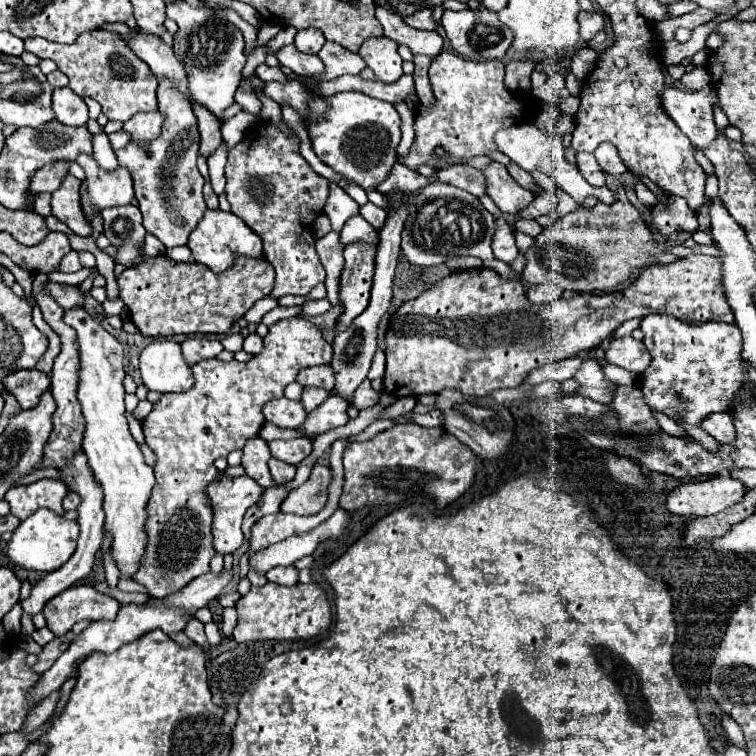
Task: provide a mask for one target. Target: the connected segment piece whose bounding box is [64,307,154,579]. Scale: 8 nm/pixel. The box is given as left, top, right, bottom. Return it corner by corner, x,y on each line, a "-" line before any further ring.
70,309
64,313
64,321
76,329
78,333
78,345
80,345
80,385
78,385
78,401
82,405
82,413
86,419
86,431
84,431
84,441
82,449
88,457
88,465
94,473
94,479
102,487
104,499
102,499
102,509
104,509
104,529
112,535
110,543
110,555
120,569
120,577
134,579
134,573
140,569
144,551
146,551
146,503
150,499
150,491
154,487
154,471
152,467
146,465
142,451
138,443
132,439
126,417
124,417
124,365
122,365
122,345
114,335
110,335
98,321
94,321
84,309

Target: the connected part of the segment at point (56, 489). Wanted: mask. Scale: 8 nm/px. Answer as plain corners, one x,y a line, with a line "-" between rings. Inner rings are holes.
40,479
30,485
20,485
10,491
6,491
6,501
10,505
10,513
24,521
28,515
32,515
36,509
46,507
52,509
58,515
64,515
62,499
66,497
68,489
58,479

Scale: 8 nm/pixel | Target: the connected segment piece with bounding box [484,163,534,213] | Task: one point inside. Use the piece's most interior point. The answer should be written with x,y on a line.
510,198

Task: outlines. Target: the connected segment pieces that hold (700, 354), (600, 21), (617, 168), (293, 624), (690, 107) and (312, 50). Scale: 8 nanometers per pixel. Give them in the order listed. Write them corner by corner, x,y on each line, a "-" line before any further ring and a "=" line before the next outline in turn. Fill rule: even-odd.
648,315
642,319
640,329
644,331
644,345
652,355
650,367
640,377
640,389
648,407
666,413
672,419
684,419
690,425
700,425
710,413
726,411
734,393
742,387
742,333
732,323
702,323
688,325
670,315
=
580,11
578,25
580,25
580,37
584,41
590,41
598,31
604,29
604,17
592,11
=
604,142
594,152
596,161
600,165
600,169
606,175
622,175
626,173
626,165
620,161
618,151
611,143
=
266,583
262,587
250,587
250,591
236,601
236,611
238,611
238,623
232,631
232,637
238,643
266,641
266,639
278,639
278,641
308,639
324,633
332,621
332,609
326,599
326,593
316,583
308,585
298,583
292,587
=
712,85
696,93
666,87
662,95
662,103
664,103
666,113
682,129
682,133
690,141
694,141
698,149
704,149
714,141
716,137
714,107
718,105
718,97
=
300,29
294,37
294,45
302,53
310,53
310,55
316,55
324,43
326,43
326,39
320,29

